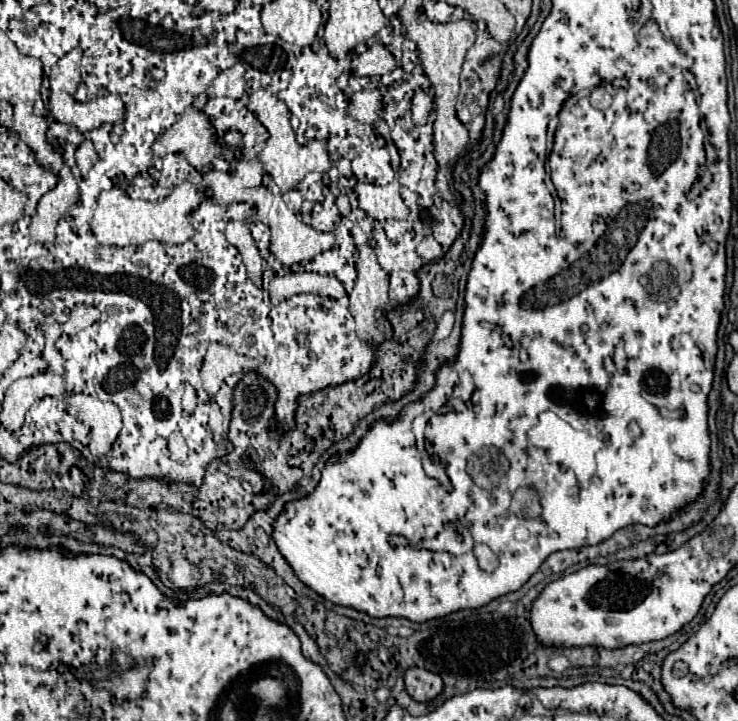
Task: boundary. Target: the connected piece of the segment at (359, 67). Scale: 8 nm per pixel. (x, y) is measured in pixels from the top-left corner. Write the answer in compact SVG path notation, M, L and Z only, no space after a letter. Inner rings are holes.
M371 46L361 56L353 58L351 72L355 76L381 76L391 72L397 66L395 58L383 46Z

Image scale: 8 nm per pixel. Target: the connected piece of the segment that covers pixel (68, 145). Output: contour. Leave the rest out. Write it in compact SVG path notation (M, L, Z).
M47 116L49 126L51 126L51 142L59 143L64 149L63 157L66 163L75 161L74 155L81 144L81 134L73 127L55 121L52 117Z

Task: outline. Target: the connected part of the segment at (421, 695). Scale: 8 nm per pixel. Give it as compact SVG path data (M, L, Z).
M409 668L405 672L405 690L417 702L429 702L443 690L443 682L425 668Z

